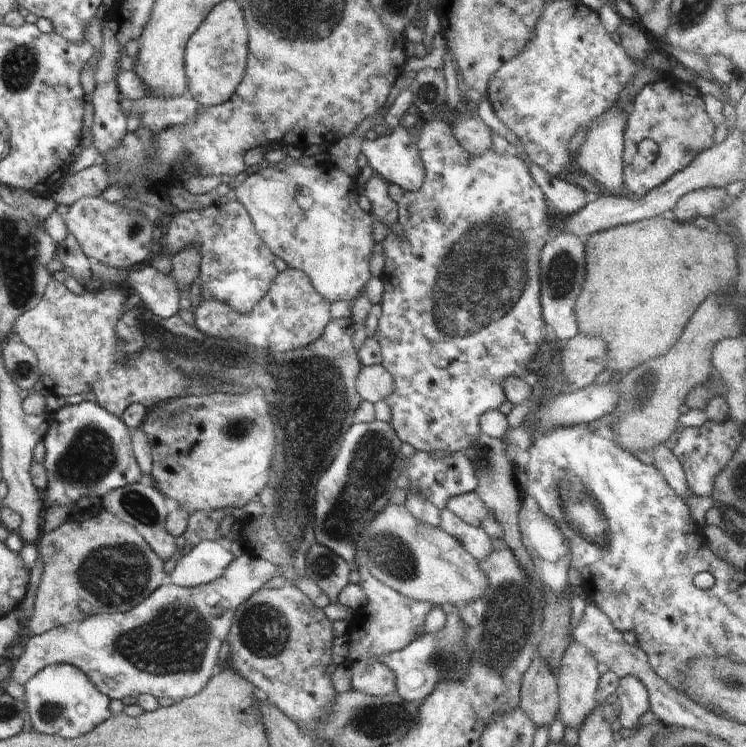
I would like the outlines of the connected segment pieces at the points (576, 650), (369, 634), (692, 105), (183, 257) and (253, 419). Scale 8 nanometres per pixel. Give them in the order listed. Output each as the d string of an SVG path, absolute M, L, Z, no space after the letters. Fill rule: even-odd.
M572 640L566 652L564 652L564 656L556 672L558 696L560 696L559 714L562 722L566 726L570 726L570 728L579 728L579 726L582 726L582 720L594 712L592 708L598 707L596 688L598 688L598 679L601 674L596 669L596 666L598 664L590 656L590 652L582 644Z
M364 563L359 564L358 571L360 574L359 585L366 594L366 604L354 611L348 623L348 632L346 634L350 645L347 665L352 675L352 689L369 695L386 696L387 694L394 693L396 690L395 674L386 664L378 662L376 656L388 656L388 654L393 652L400 652L402 648L406 648L409 642L414 642L414 640L424 636L426 615L432 610L434 605L428 601L418 601L402 596L400 592L396 592L396 590L392 590L389 586L376 580L368 572Z
M663 78L648 83L636 92L630 105L623 144L624 184L634 194L646 196L650 190L660 186L677 172L684 170L702 150L714 146L712 136L714 136L715 128L716 125L710 120L710 116L706 112L703 95L694 84L677 79L672 80L672 85L670 85L670 80L664 80ZM644 139L652 140L658 145L657 159L650 166L644 166L644 164L638 166L638 162L634 162L634 157L638 154L638 144Z
M186 246L170 255L172 260L171 274L178 290L186 290L199 277L202 254L196 246Z
M260 389L248 393L226 394L212 392L202 395L184 395L150 407L142 421L152 466L149 476L155 487L167 498L174 500L186 512L211 512L218 508L242 508L256 500L258 492L268 484L268 468L276 448L274 425L268 414L268 403Z

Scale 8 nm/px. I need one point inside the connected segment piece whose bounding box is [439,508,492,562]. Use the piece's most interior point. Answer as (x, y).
(474, 539)

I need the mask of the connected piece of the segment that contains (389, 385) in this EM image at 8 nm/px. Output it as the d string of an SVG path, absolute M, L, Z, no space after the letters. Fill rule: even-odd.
M381 364L364 366L356 378L356 390L363 400L384 401L394 390L394 378Z

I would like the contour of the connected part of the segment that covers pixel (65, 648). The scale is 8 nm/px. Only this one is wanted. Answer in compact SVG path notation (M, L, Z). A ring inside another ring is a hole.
M244 552L236 557L234 562L230 562L226 566L225 574L214 582L195 587L180 587L171 583L162 585L128 612L95 614L86 620L58 626L44 634L34 635L24 644L22 655L13 660L10 678L24 686L43 668L64 663L82 670L96 686L96 690L100 690L110 700L114 698L122 700L126 696L137 698L142 694L149 694L157 699L164 696L172 699L194 696L206 686L218 670L218 652L222 642L227 640L234 610L281 572L282 568L278 564L274 565L249 552Z

